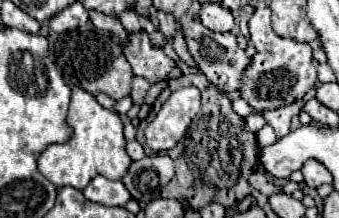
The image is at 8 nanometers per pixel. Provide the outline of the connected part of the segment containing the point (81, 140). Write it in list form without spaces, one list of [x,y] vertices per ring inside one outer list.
[[[64,76],[64,81],[72,90],[68,124],[74,128],[74,136],[70,142],[52,144],[42,152],[42,156],[38,158],[40,174],[46,176],[58,188],[74,186],[78,190],[84,190],[88,182],[98,174],[110,180],[120,180],[132,164],[130,156],[126,154],[126,138],[122,132],[124,126],[120,116],[112,110],[102,108],[92,94],[78,88],[68,77]]]

